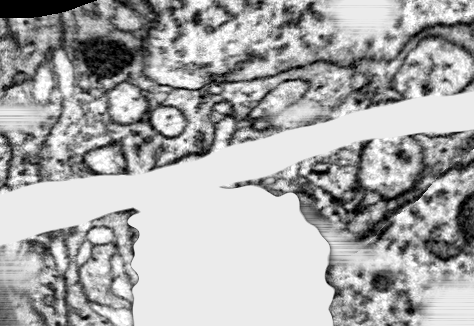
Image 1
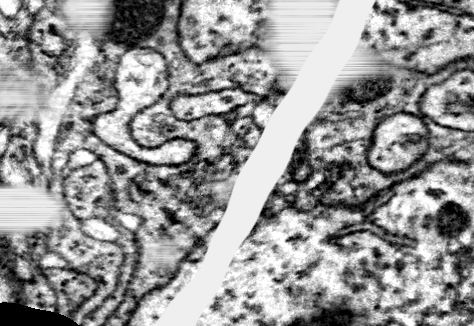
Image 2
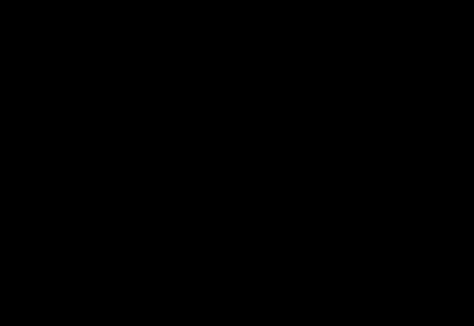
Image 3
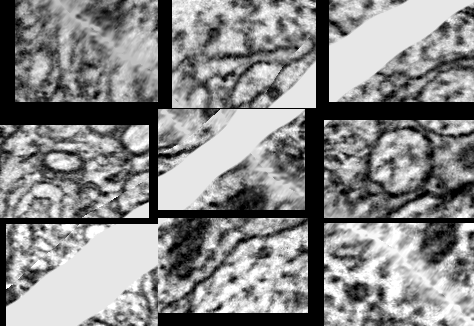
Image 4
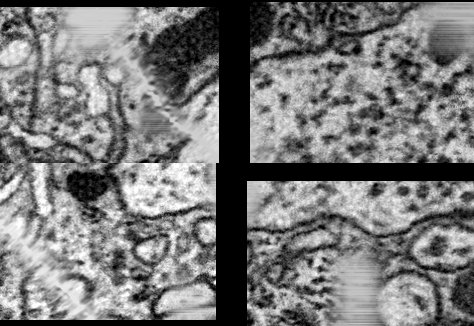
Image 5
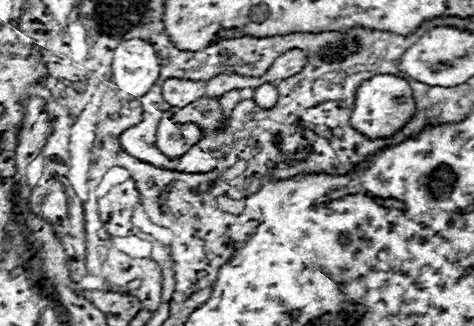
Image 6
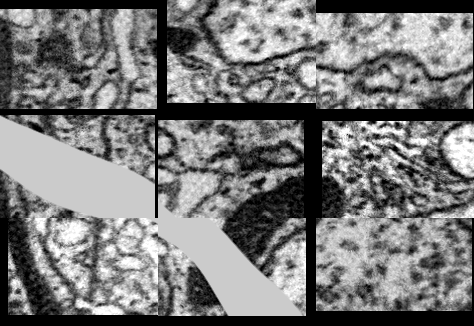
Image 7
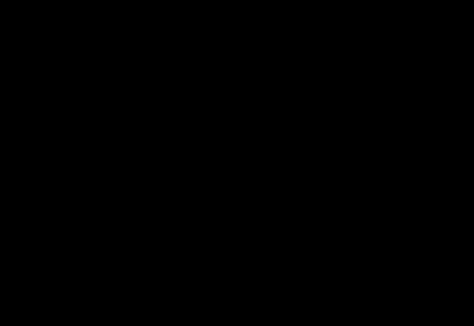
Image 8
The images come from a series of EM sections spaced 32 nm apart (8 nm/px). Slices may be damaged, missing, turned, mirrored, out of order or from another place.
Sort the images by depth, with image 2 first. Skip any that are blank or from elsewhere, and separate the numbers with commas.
2, 6, 1, 4, 5, 7

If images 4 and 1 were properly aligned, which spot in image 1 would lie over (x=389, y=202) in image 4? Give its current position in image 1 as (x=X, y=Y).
(x=389, y=209)

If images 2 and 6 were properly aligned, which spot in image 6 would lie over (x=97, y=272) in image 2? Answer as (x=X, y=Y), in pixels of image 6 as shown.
(x=142, y=290)

